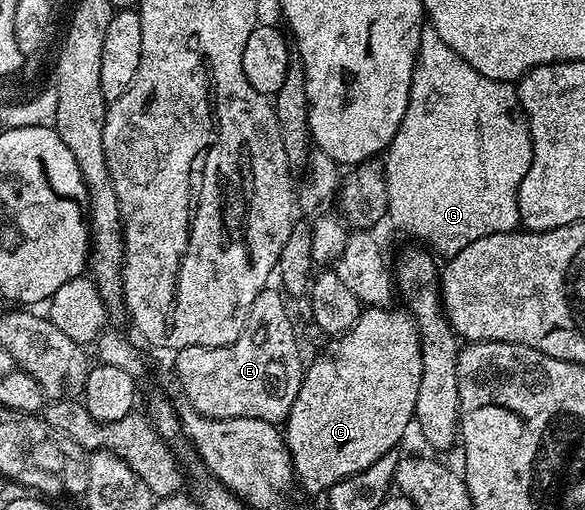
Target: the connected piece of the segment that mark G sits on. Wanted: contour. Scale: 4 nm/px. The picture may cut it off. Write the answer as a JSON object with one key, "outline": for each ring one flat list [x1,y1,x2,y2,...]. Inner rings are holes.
{"outline":[[431,26,422,28,417,61,411,78,411,94,407,98,407,114,403,114,403,122,399,122,399,130,395,130,395,138,390,142,383,156,385,181,387,182,387,206,389,207,388,219,390,221,393,219,395,227,402,228,403,231,410,232,411,235,418,236,421,240,426,240,426,242,421,242,428,245,434,253,442,252,442,257,445,258,453,256,459,250,463,250,463,246,471,246,471,242,479,242,479,238,487,238,487,234,511,232,521,224,517,195,532,161,533,139,529,133,529,124,525,121,525,112,521,109,521,103,517,97,516,87,512,83,492,80,479,74,479,70,475,70,471,62,459,58,459,54,455,54,455,50,451,50,451,46,447,46,443,38,439,38,435,29]]}

